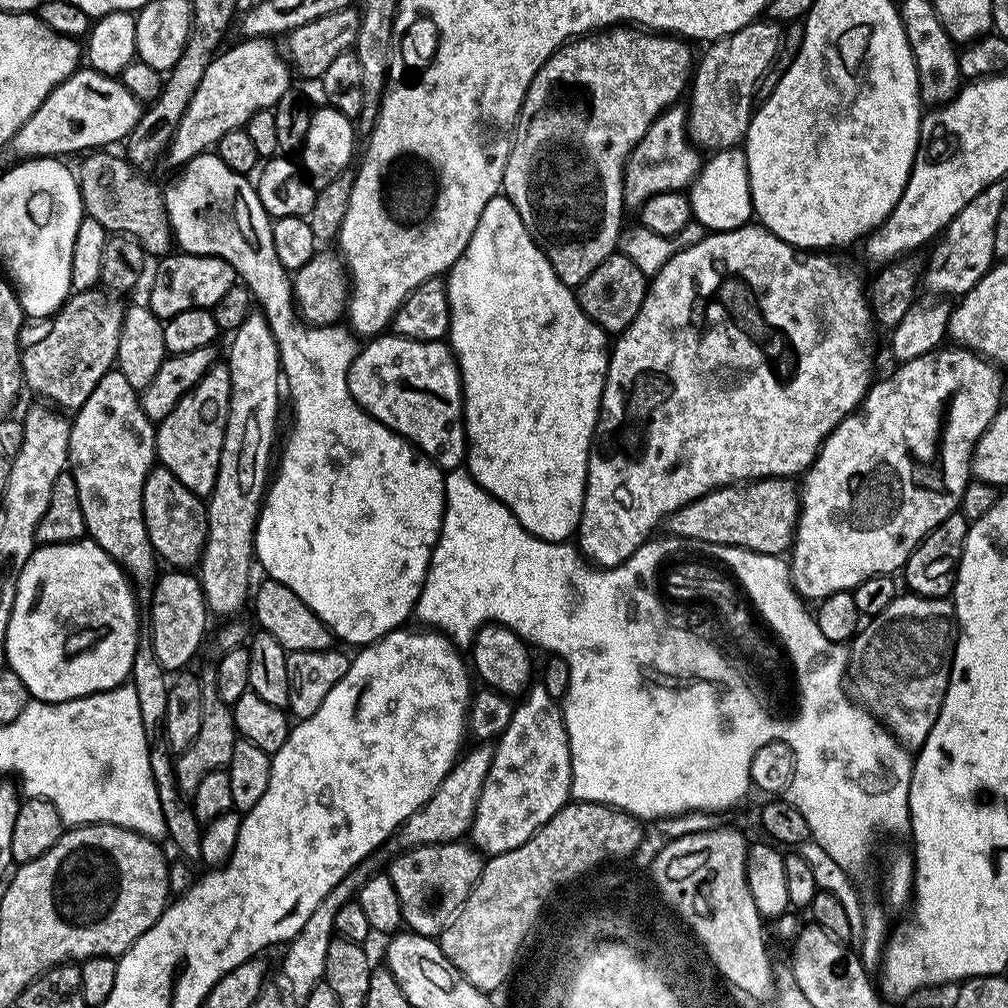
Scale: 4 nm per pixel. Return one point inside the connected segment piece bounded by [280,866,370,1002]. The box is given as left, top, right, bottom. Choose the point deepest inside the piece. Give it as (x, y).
(304, 963)

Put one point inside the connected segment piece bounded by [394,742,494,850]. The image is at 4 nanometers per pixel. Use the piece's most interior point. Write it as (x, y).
(447, 815)

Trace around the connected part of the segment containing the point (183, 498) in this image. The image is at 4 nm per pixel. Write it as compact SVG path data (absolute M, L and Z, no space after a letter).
M156 466L144 483L142 510L152 548L163 563L165 560L176 570L188 570L199 565L208 533L208 509L201 497L182 486L169 468Z

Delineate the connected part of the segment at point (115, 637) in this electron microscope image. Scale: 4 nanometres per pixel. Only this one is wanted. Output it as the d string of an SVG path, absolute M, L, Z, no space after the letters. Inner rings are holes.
M90 538L75 540L69 544L42 544L32 549L26 566L22 566L22 574L18 578L14 606L10 614L10 622L6 626L6 646L2 649L2 656L8 659L7 667L25 684L29 697L34 700L45 700L51 704L66 702L74 698L89 696L95 692L105 692L111 688L118 688L132 675L132 663L136 653L136 642L141 639L140 612L136 609L136 596L132 593L133 581L127 572L121 568L119 562L110 558L102 546L98 546Z

